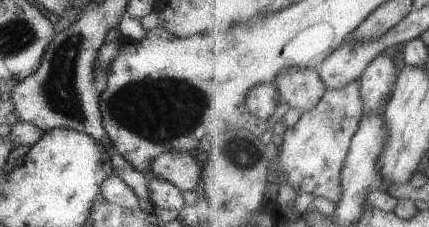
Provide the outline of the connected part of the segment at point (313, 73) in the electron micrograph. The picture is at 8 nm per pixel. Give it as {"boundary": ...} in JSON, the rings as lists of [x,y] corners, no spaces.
{"boundary":[[[290,68],[278,78],[276,84],[282,92],[283,100],[290,107],[302,108],[305,113],[314,110],[329,90],[317,69]]]}

